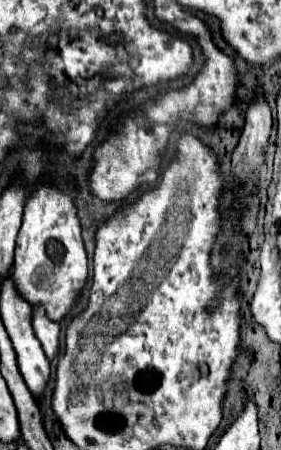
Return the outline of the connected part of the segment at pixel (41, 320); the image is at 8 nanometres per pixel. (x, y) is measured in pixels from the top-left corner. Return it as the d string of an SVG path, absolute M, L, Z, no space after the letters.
M42 304L32 306L32 328L34 328L34 334L40 340L46 356L54 358L58 352L58 344L60 344L60 326L58 326L58 322L48 318Z

